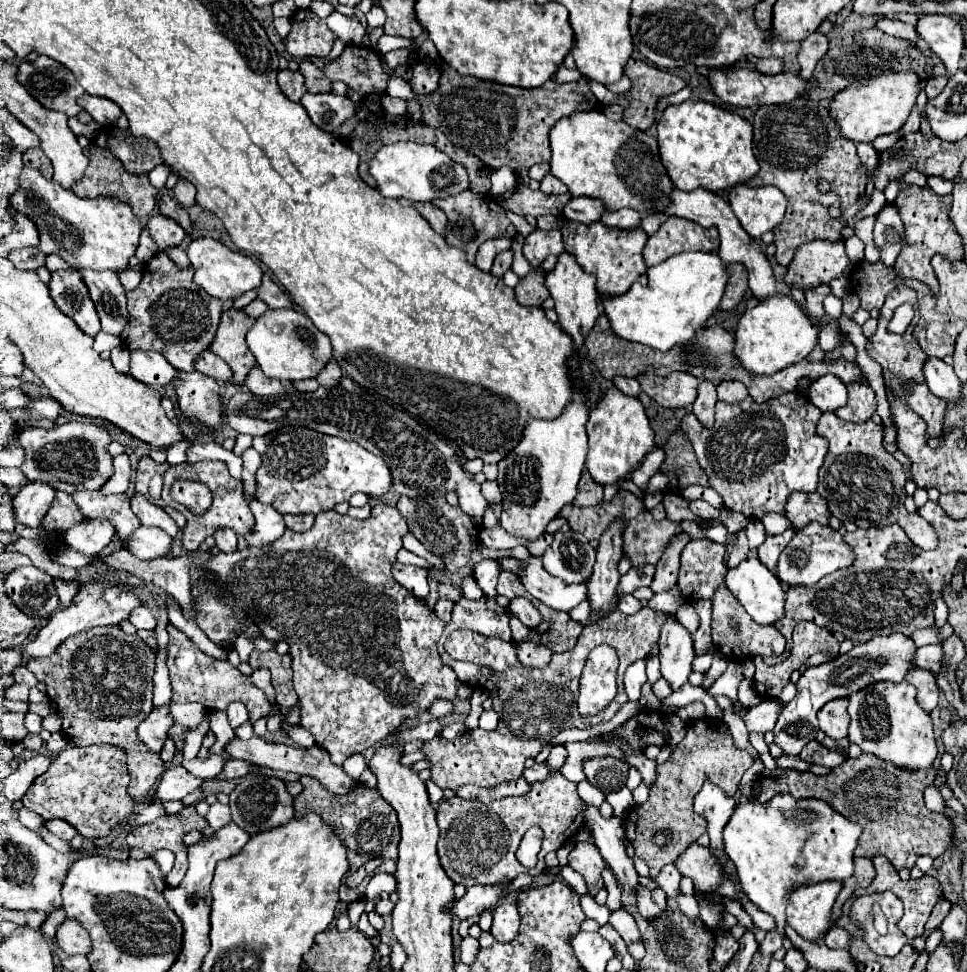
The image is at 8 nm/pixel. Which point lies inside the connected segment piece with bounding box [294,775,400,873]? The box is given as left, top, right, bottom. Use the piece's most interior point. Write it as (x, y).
(368, 826)

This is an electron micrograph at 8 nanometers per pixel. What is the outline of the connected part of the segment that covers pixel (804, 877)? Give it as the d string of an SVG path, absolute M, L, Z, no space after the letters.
M776 795L768 803L750 799L746 805L734 809L734 815L724 827L726 853L738 869L750 901L776 919L776 929L768 931L766 939L760 943L762 955L772 955L782 947L788 897L798 885L844 881L854 873L854 849L860 831L862 829L844 815L818 799Z

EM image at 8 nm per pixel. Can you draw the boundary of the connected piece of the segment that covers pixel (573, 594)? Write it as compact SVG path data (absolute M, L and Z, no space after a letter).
M530 557L526 563L526 569L522 571L520 579L526 587L526 591L546 603L548 607L556 611L572 611L582 601L588 601L588 589L584 583L578 585L566 585L562 579L552 577L544 567L540 557Z

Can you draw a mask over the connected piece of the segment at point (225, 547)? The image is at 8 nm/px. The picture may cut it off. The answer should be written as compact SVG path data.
M222 529L222 531L216 531L214 533L214 539L216 539L216 547L222 551L222 553L234 553L236 551L236 545L238 545L238 535L230 529Z

